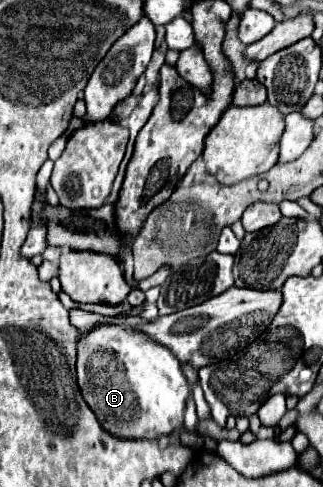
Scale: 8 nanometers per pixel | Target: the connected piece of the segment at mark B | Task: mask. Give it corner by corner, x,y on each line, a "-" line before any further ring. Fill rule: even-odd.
99,324
91,332
79,336
77,344
77,384
89,408
101,426
119,438
157,438
171,434
183,424
185,402
191,394
189,382
181,372
181,362
159,342
151,342
147,334
125,324

